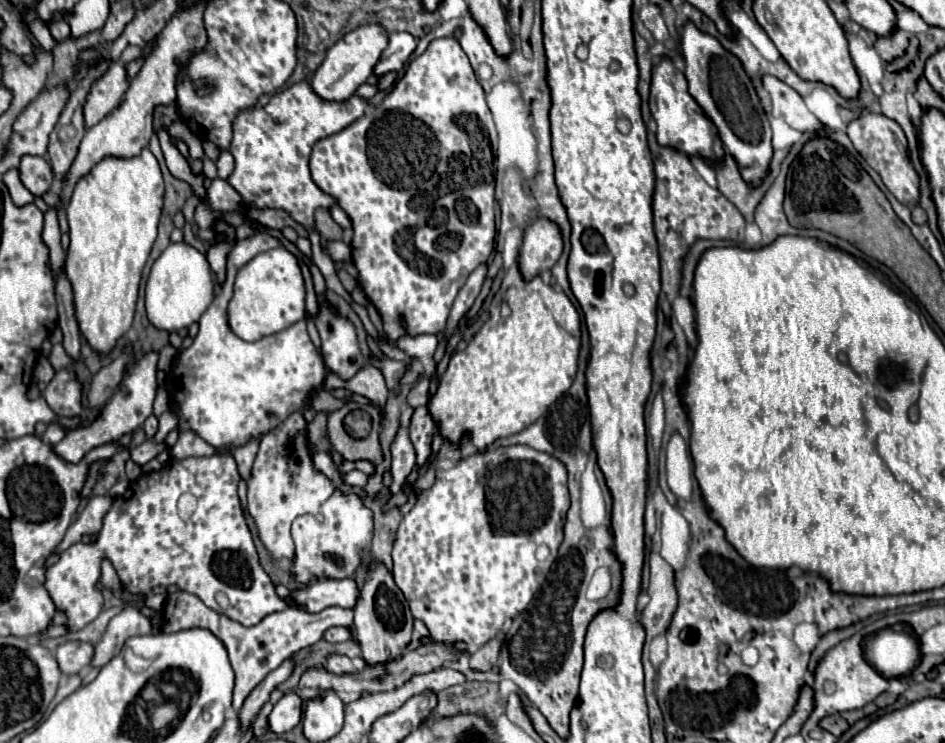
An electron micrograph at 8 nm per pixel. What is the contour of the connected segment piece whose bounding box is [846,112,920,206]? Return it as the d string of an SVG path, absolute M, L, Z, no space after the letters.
M874 112L864 114L848 124L846 134L852 140L858 154L868 162L868 166L880 174L884 186L894 194L898 202L902 202L904 206L920 202L920 176L910 162L906 134L894 120L886 118L884 114L874 114Z

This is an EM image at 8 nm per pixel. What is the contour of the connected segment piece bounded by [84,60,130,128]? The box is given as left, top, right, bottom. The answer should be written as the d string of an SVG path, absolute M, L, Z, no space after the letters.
M120 60L112 62L108 72L94 82L88 94L88 100L84 104L86 128L92 128L104 116L108 116L114 108L118 108L128 86L130 86L130 78L128 78L126 66Z

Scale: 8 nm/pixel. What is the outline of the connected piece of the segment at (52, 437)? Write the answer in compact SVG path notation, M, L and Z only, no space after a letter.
M49 424L47 430L43 435L41 435L41 439L45 443L56 444L60 442L66 435L66 432L55 424Z

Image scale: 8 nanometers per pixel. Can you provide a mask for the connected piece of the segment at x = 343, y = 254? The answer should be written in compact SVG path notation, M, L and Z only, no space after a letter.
M330 240L330 242L326 242L326 248L328 248L328 254L334 262L350 260L350 246L344 244L342 240Z

